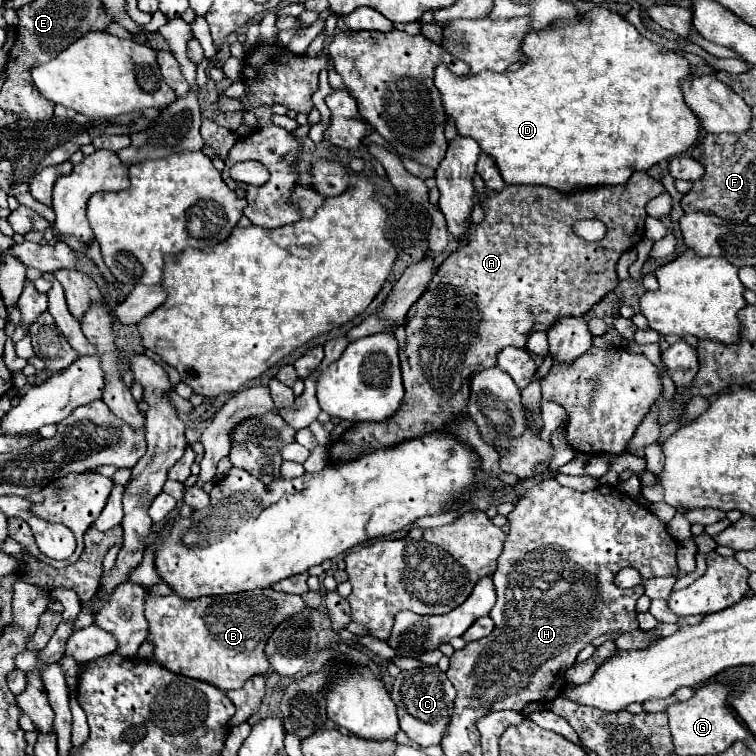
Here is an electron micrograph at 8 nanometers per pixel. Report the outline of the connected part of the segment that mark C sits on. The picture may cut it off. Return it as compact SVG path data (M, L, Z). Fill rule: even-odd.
M436 665L422 667L422 669L416 669L416 671L402 671L394 679L390 697L392 697L392 701L396 703L396 709L398 709L400 729L416 745L430 747L430 745L440 745L442 743L442 737L446 733L446 727L448 727L452 711L454 711L456 689Z

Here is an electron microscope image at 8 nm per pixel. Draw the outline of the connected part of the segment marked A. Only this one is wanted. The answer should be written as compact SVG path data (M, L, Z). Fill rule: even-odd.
M638 171L634 173L626 185L618 185L618 187L608 187L608 185L600 185L600 187L588 187L588 189L582 189L582 191L572 191L572 193L562 193L562 191L556 191L552 187L544 187L544 185L506 185L502 191L492 191L488 187L484 187L482 193L476 193L474 197L474 203L478 203L482 209L484 209L484 219L480 223L472 223L468 227L468 239L466 241L460 241L458 243L458 249L454 253L448 255L448 259L436 269L432 281L428 283L424 295L410 307L408 315L406 315L406 323L404 323L404 329L406 329L406 345L404 349L400 349L400 367L402 367L402 379L404 379L404 405L396 411L396 417L388 419L388 421L382 421L382 423L360 423L360 425L354 425L352 427L352 433L348 433L348 437L342 437L338 443L330 445L328 447L328 453L330 453L330 463L344 463L344 461L350 461L350 459L356 459L372 449L380 449L380 447L388 447L388 445L396 445L404 439L412 439L412 437L418 437L420 433L430 433L432 429L446 429L446 423L454 419L456 413L462 413L466 411L466 407L448 407L448 403L454 399L456 393L462 393L468 389L468 383L474 375L474 371L480 371L480 369L488 369L488 367L494 367L496 365L496 355L500 349L512 345L512 347L524 347L526 345L526 339L530 333L534 331L546 331L552 321L556 321L558 317L562 315L574 315L574 317L582 317L588 309L592 309L594 303L598 303L608 291L612 291L616 285L618 285L618 277L616 277L616 263L620 259L622 253L626 253L628 249L636 247L636 243L644 237L644 219L646 219L646 203L658 195L662 195L666 189L664 185L654 179L652 175L648 175L646 171ZM580 219L600 219L604 225L606 225L606 235L604 239L600 241L584 241L582 237L578 237L574 233L574 223L580 221Z

